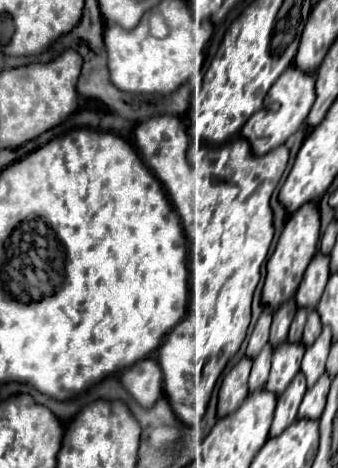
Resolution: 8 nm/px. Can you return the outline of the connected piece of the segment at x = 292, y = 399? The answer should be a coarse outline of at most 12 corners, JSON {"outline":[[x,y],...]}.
{"outline":[[295,375],[291,387],[277,399],[271,437],[281,435],[297,419],[305,375]]}

